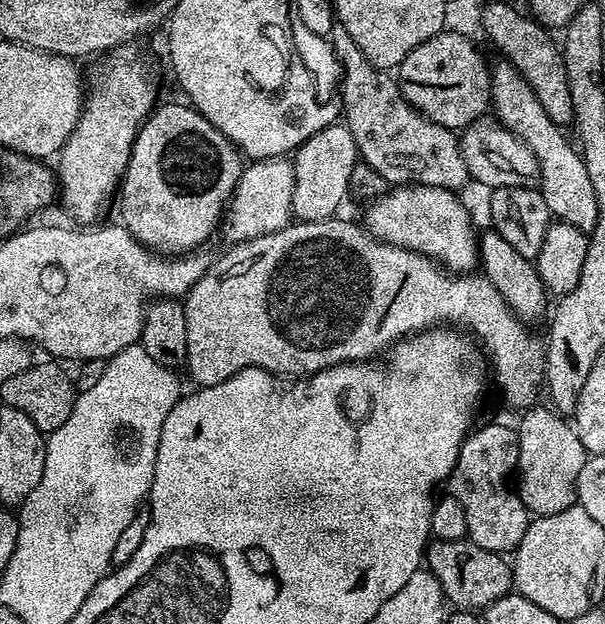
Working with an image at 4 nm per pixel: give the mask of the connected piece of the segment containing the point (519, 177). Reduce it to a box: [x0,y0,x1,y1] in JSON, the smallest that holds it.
[458,118,541,189]

